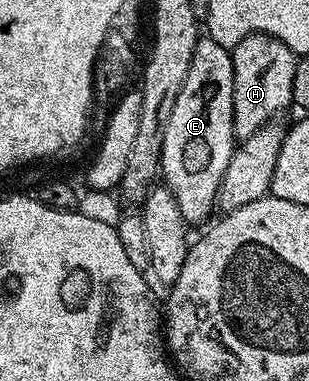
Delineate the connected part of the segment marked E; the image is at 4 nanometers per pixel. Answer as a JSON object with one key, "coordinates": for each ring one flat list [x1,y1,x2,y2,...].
{"coordinates":[[201,37,193,49,193,61,189,65,185,85,181,85,181,93,177,93,177,105,173,105,173,114,169,116,169,126,165,128,165,141,159,162,162,182,177,199,177,209,181,209,181,217,185,217,188,225,201,222,211,210,216,210,217,189,221,185,221,177,225,177,225,169,229,169,231,154,236,146,231,52,228,48,217,45,217,41,210,37]]}

